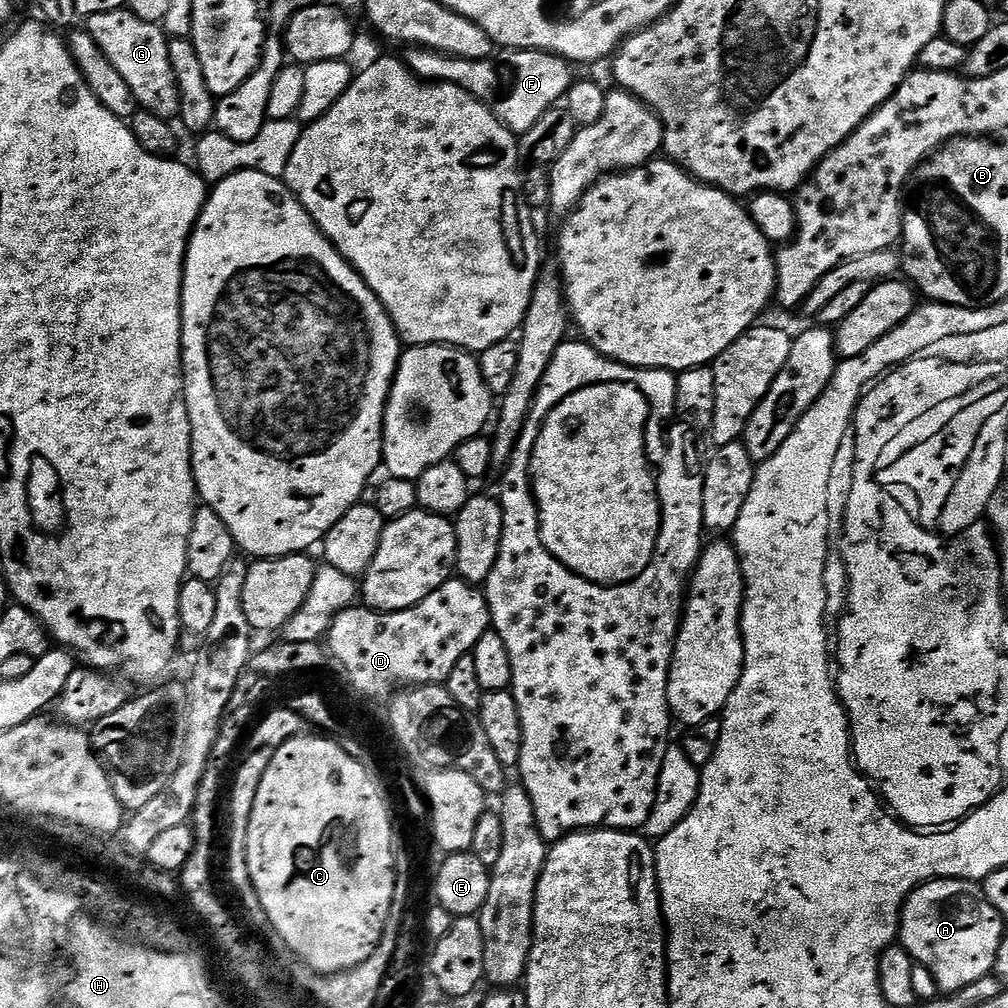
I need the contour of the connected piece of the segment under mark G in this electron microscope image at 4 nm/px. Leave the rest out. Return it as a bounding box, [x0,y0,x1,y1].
[86,7,180,121]

